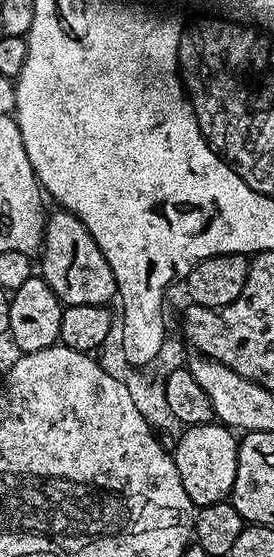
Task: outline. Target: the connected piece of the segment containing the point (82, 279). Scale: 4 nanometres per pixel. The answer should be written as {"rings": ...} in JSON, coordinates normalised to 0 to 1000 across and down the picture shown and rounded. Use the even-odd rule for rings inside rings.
{"rings":[[[234,377],[193,379],[175,382],[164,399],[164,434],[142,460],[146,494],[179,508],[226,548],[394,548],[398,537],[409,540],[427,530],[427,508],[420,492],[405,492],[391,463],[376,463],[376,449],[361,449],[318,406],[303,406],[303,399],[288,399],[274,384]]]}

